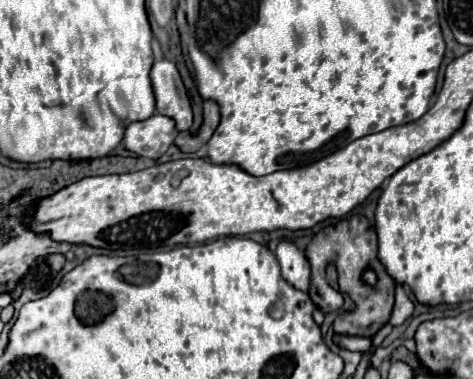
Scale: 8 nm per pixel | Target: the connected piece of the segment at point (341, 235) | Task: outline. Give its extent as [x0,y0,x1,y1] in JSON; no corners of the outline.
[306,217,394,337]

